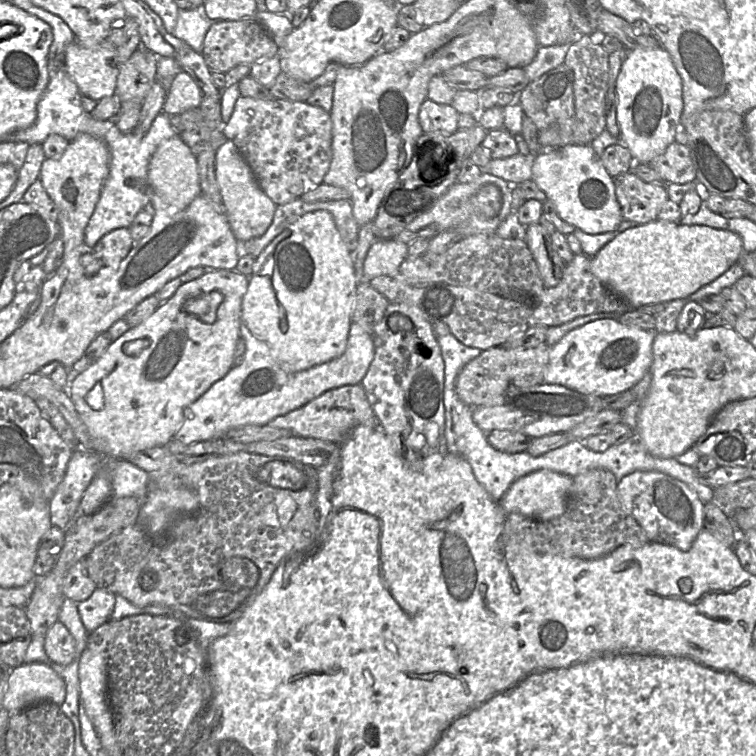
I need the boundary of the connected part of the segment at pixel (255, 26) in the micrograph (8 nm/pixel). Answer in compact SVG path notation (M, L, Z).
M242 18L215 21L205 35L201 54L211 71L226 73L238 65L251 65L265 58L278 56L279 47L255 18Z

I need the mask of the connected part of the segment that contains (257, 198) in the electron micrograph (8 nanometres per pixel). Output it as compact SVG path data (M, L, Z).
M230 140L216 150L215 175L222 195L224 212L236 239L245 242L262 236L273 221L277 205L261 189L250 166Z

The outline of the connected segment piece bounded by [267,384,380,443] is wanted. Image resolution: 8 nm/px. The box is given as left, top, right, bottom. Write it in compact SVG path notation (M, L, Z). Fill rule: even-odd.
M361 384L330 389L305 405L274 418L267 425L289 430L293 436L317 438L334 443L343 443L351 431L358 426L380 427Z

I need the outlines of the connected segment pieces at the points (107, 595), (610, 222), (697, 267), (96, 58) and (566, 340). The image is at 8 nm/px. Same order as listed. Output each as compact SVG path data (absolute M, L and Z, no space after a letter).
M104 588L96 590L86 599L77 603L77 609L88 633L110 620L116 595Z
M568 144L555 149L545 149L532 164L532 180L553 202L560 217L588 234L617 231L623 220L615 193L614 178L608 173L590 144Z
M655 220L617 235L592 257L591 271L633 308L687 298L737 263L744 253L739 234L704 225Z
M76 41L67 46L65 69L82 96L98 102L116 94L115 48L109 41L93 48L84 48Z
M612 319L586 323L571 330L550 347L544 383L600 397L632 389L650 370L654 338L654 331L625 326Z

